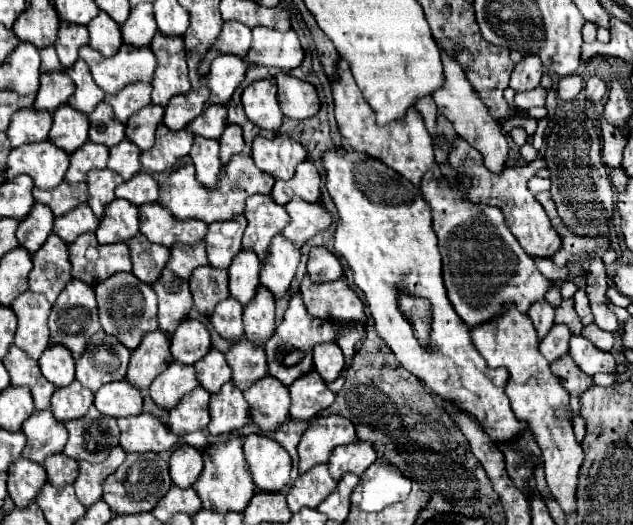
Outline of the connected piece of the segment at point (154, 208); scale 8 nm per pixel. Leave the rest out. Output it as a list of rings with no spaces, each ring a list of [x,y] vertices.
[[[158,202],[140,206],[140,232],[156,244],[172,248],[174,244],[198,244],[204,240],[208,230],[206,222],[186,220],[178,222],[170,210]]]

